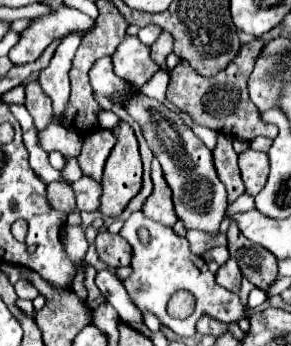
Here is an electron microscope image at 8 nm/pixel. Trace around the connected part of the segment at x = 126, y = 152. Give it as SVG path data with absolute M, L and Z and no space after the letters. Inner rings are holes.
M122 122L118 128L114 128L114 134L118 138L116 146L112 148L102 176L102 198L100 198L100 212L106 216L120 216L128 202L142 190L142 160L138 152L138 140L134 136L134 130Z

